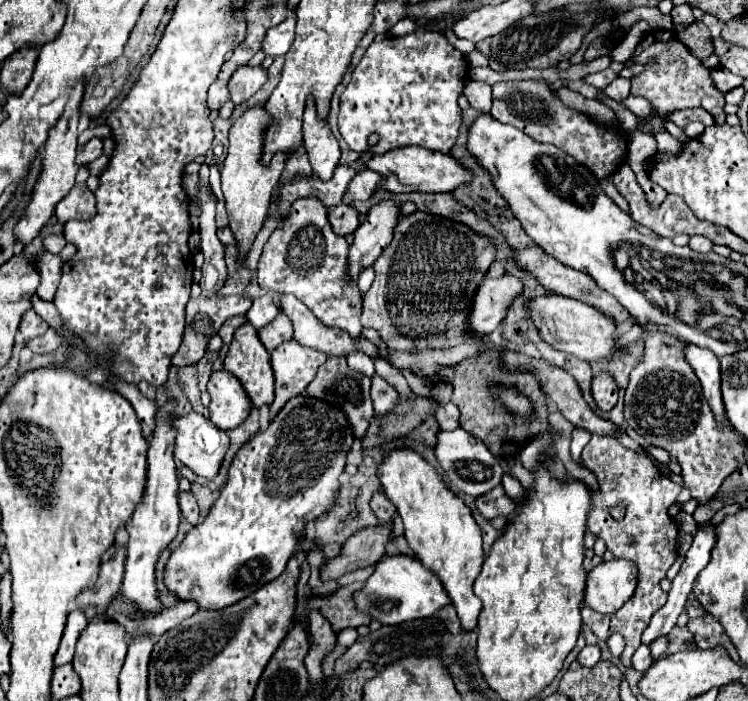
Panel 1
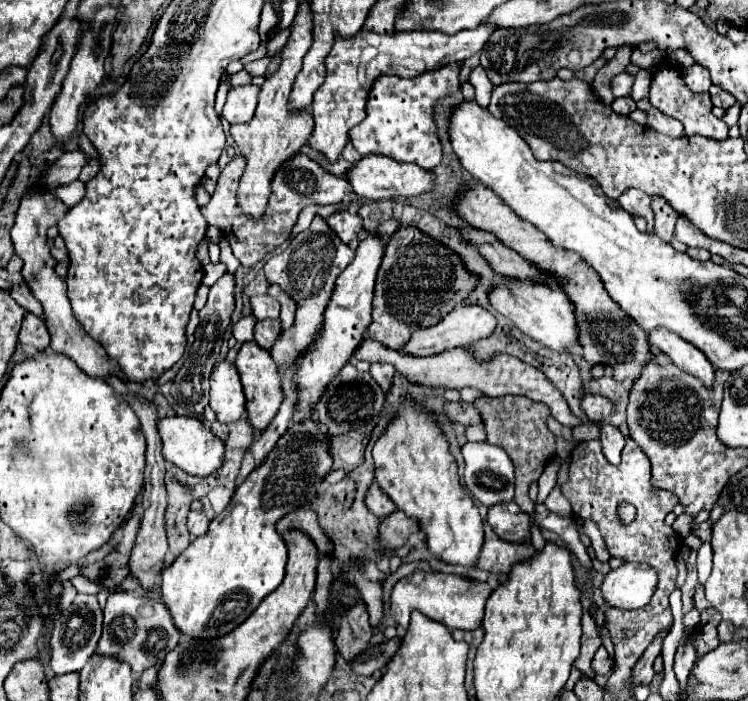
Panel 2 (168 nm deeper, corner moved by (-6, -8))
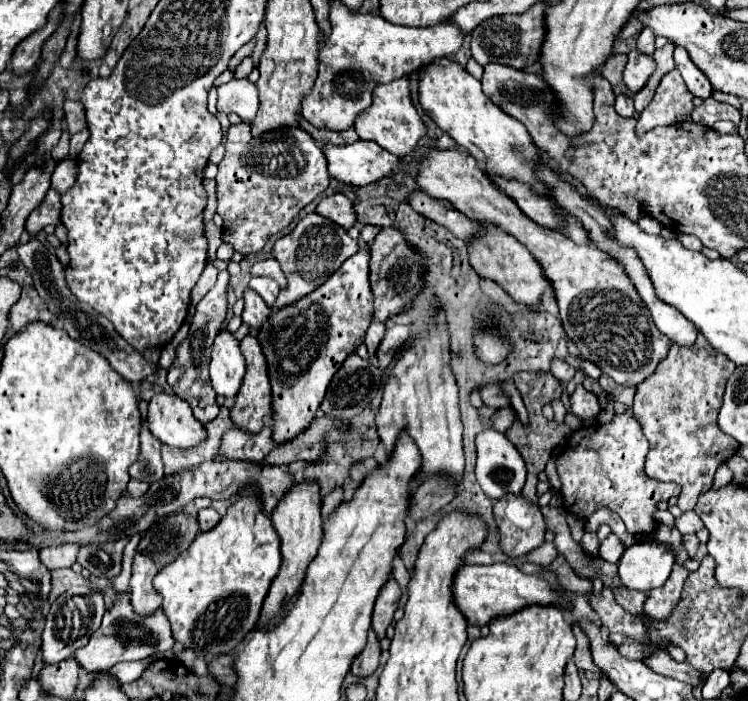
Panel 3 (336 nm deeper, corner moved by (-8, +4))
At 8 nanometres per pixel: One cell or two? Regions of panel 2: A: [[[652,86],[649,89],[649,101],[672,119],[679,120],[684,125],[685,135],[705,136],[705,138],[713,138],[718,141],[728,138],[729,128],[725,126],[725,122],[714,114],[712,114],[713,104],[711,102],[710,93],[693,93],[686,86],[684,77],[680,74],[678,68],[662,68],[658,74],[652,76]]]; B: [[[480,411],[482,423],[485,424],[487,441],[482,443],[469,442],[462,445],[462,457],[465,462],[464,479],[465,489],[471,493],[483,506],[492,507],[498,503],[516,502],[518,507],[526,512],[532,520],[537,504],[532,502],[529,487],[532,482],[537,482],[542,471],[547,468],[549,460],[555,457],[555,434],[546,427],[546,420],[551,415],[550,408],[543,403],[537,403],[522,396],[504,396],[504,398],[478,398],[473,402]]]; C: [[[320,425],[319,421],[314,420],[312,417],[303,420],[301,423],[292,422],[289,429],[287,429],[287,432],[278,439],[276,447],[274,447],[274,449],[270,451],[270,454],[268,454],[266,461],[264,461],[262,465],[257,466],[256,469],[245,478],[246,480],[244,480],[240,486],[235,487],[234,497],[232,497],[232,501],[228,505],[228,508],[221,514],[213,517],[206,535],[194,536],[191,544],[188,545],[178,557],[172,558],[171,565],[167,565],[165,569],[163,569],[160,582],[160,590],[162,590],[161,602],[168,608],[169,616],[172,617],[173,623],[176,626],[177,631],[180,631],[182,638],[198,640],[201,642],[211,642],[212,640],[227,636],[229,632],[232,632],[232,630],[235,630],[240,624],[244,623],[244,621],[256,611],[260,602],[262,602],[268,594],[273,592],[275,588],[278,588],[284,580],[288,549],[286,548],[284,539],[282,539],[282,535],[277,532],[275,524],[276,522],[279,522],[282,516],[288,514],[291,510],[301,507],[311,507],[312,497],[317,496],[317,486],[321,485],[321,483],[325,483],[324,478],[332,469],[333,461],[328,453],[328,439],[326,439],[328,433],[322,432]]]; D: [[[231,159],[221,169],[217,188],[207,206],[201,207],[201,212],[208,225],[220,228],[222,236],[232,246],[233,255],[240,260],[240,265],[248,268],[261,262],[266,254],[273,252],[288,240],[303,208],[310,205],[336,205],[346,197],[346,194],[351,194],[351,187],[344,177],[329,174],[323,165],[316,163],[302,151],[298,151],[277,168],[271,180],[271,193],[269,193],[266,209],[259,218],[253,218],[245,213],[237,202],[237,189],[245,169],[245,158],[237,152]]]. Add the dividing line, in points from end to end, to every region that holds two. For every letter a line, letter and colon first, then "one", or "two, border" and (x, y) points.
A: one
B: two, border (486, 443), (499, 445), (513, 463), (513, 500)
C: one
D: one

